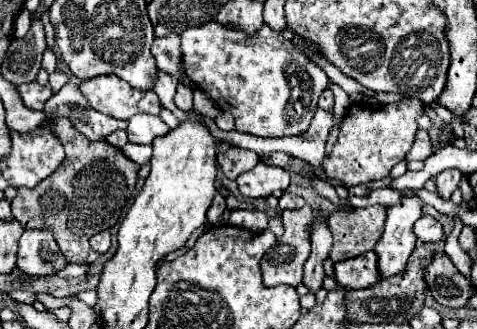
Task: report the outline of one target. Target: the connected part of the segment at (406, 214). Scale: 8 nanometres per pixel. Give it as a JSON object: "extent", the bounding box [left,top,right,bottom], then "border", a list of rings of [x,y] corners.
{"extent":[374,190,422,280],"border":[[[406,190],[406,198],[400,204],[388,208],[386,230],[374,246],[382,280],[402,274],[406,270],[406,262],[416,242],[412,226],[420,216],[422,216],[422,202],[410,190]]]}

